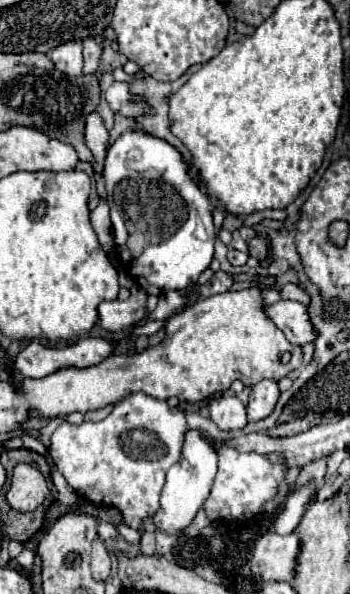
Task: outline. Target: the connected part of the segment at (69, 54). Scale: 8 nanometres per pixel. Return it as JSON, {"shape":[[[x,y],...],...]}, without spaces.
{"shape":[[[72,40],[72,42],[60,44],[48,56],[54,62],[56,70],[64,72],[66,76],[82,76],[84,60],[82,60],[82,44],[80,42]]]}

